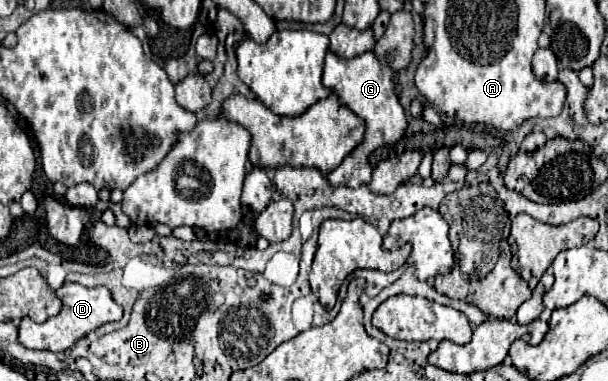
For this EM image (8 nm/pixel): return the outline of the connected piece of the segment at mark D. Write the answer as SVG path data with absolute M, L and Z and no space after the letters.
M62 284L56 290L56 296L62 300L60 314L48 318L44 324L36 324L30 318L22 318L18 326L18 342L30 350L50 350L50 352L64 352L68 350L76 340L86 336L88 332L96 330L98 326L106 322L116 322L122 318L122 306L118 306L108 288L96 286L86 288L82 284Z

